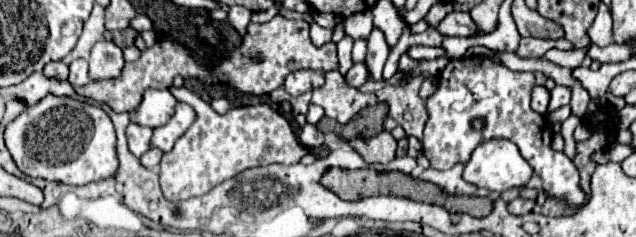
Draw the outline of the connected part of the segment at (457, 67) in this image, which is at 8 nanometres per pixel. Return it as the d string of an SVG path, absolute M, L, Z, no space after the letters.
M461 58L451 60L437 78L439 88L427 98L429 120L423 132L423 154L429 158L431 168L447 170L457 162L467 162L471 152L483 142L493 138L507 138L515 142L521 156L531 162L535 174L543 180L543 192L549 198L567 202L571 208L585 204L587 196L579 186L579 170L571 158L551 148L551 122L533 112L531 92L535 88L533 72L513 72L493 58Z

